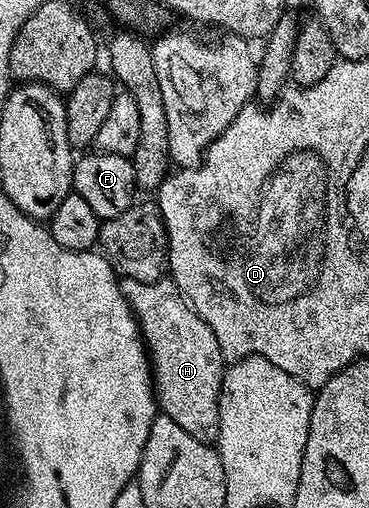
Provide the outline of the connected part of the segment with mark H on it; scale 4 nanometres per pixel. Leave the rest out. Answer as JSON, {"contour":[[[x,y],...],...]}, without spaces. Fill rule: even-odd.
{"contour":[[[163,277],[154,283],[122,278],[120,285],[129,308],[137,317],[141,338],[147,344],[160,410],[171,417],[171,421],[187,429],[191,437],[204,443],[216,440],[221,382],[227,359],[221,354],[215,333],[211,333],[211,325],[207,325],[207,321],[203,321],[201,314],[183,297],[172,278]]]}

